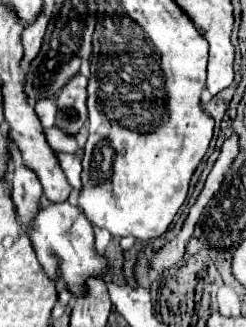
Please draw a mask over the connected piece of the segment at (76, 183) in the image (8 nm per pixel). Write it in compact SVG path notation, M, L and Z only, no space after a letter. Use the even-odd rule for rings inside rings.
M56 153L56 157L58 157L58 163L60 163L64 175L68 177L70 185L74 189L80 189L80 171L82 171L80 161L74 159L74 155L70 155L70 153Z

